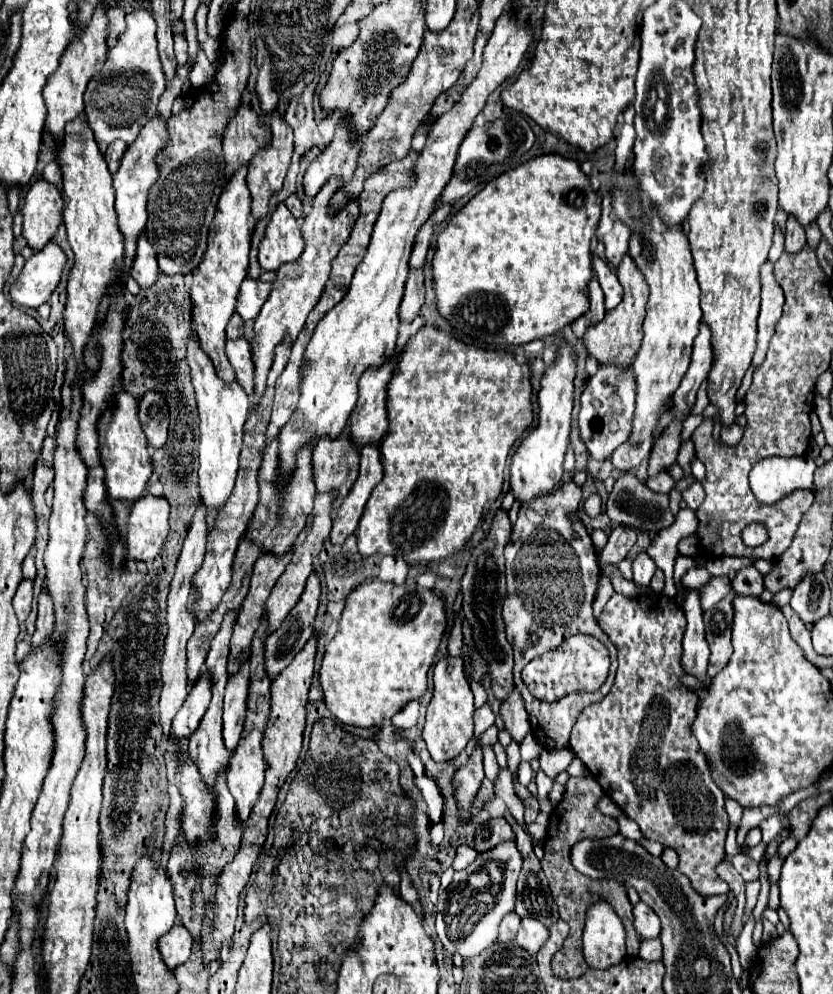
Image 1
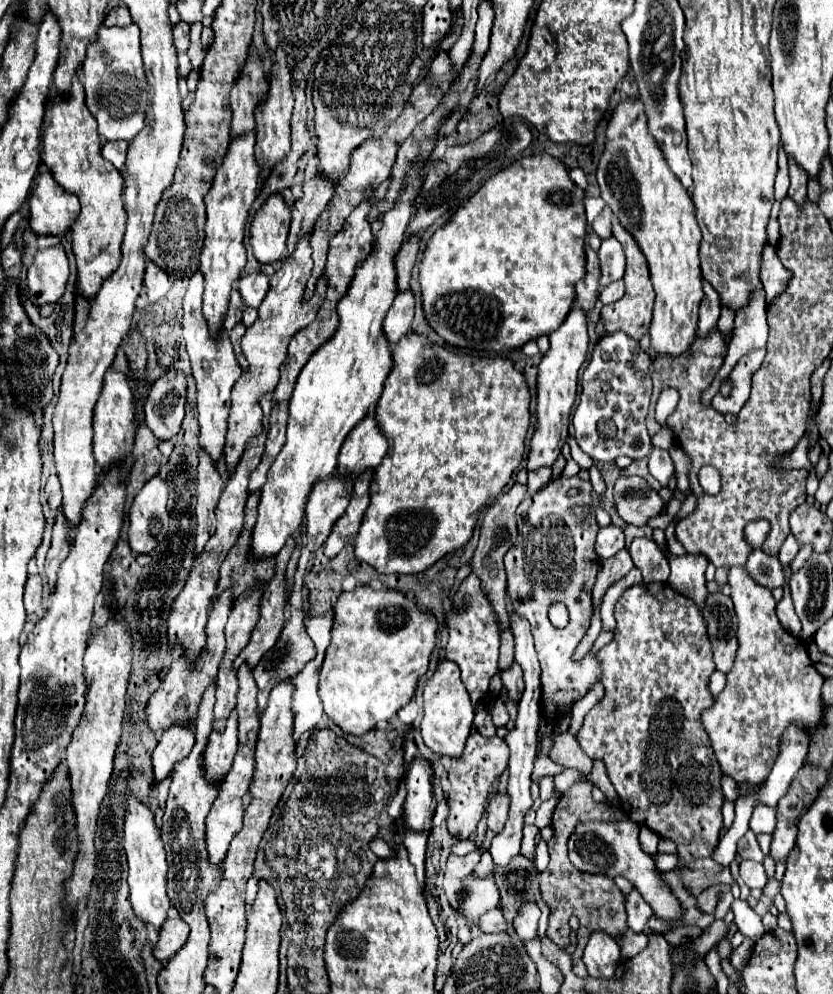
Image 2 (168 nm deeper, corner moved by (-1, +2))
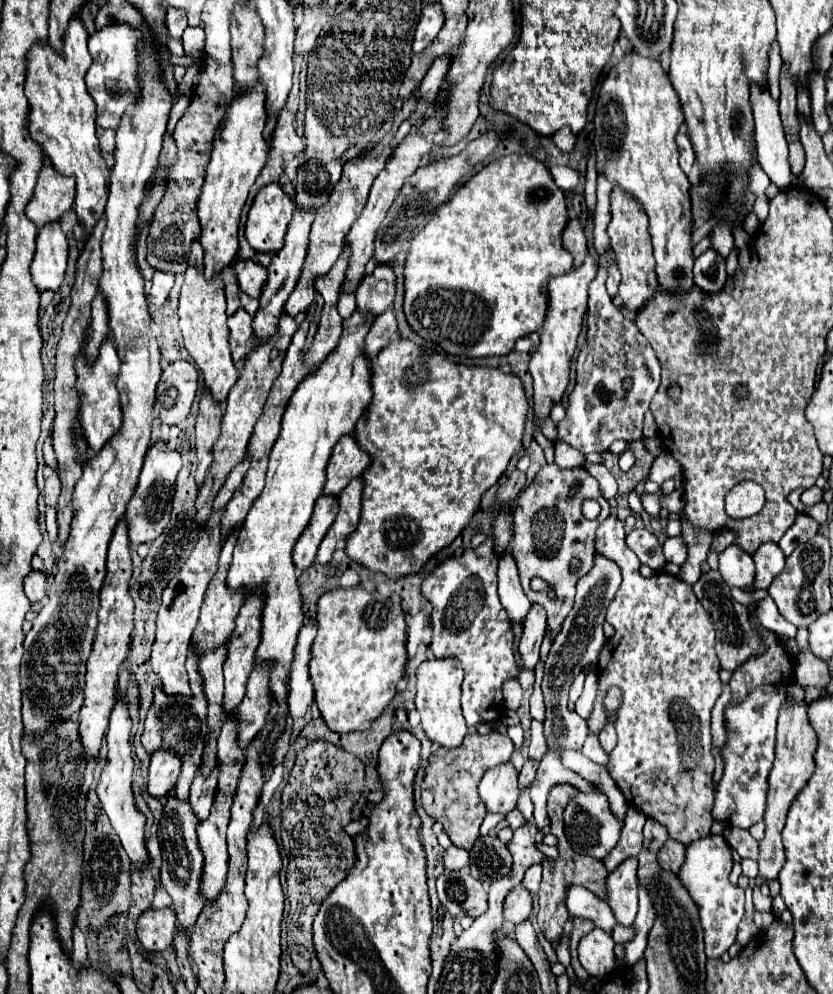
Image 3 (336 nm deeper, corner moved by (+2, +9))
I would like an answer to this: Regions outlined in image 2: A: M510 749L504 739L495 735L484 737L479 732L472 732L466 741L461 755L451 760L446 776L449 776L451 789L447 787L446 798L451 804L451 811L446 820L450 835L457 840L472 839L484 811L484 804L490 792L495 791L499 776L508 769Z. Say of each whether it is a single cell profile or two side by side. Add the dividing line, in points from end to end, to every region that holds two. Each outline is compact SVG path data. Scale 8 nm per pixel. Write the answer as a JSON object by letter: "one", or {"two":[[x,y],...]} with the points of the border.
{"A":"one"}

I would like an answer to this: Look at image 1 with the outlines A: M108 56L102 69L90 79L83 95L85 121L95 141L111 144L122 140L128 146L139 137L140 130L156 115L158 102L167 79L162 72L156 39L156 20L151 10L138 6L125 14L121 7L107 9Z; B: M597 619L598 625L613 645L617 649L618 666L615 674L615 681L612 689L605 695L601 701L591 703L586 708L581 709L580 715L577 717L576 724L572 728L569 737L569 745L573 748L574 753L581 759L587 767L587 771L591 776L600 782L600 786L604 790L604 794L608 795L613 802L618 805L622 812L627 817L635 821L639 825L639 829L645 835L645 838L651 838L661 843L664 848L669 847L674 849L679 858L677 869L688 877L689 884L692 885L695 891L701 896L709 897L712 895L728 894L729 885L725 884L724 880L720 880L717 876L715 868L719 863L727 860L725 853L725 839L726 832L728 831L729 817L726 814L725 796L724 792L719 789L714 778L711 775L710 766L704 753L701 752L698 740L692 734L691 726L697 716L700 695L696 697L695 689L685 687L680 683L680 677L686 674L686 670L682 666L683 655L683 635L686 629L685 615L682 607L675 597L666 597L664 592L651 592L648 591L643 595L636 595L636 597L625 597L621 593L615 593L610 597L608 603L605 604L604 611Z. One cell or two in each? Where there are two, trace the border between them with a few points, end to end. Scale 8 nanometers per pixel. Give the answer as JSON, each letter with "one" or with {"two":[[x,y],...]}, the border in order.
{"A":{"two":[[125,14],[125,28],[115,43],[109,48]]},"B":"one"}

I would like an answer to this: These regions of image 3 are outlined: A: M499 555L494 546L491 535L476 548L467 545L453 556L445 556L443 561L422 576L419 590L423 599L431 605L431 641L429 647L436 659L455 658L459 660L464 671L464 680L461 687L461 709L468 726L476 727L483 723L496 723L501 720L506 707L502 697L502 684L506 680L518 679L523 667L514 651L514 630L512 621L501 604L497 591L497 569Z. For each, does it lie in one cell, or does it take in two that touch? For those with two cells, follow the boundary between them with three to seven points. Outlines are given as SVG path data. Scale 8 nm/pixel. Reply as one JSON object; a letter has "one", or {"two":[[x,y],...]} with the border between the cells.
{"A":"one"}

